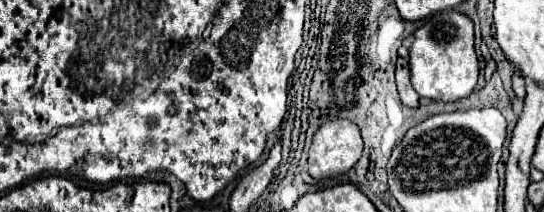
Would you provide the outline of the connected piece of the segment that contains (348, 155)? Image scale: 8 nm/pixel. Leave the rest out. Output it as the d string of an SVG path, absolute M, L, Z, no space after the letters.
M350 120L324 122L308 152L308 174L328 178L348 172L362 156L362 136Z

